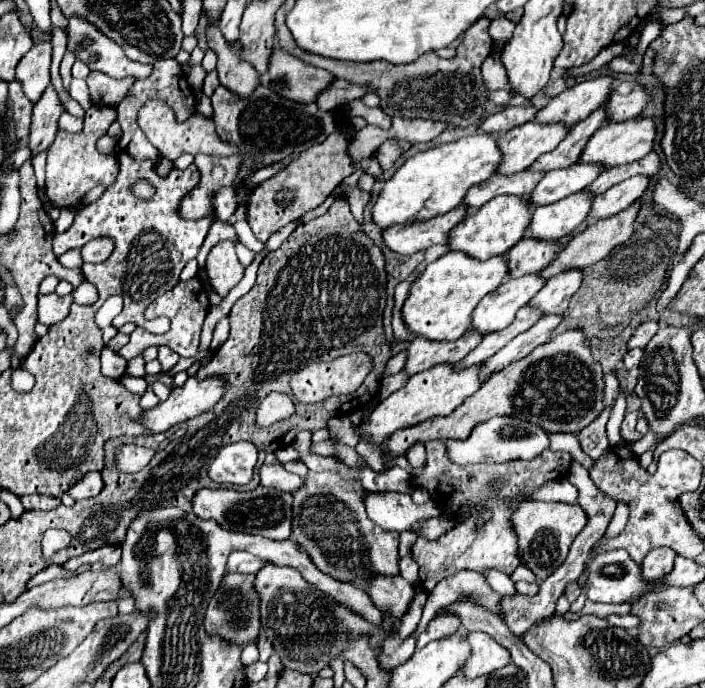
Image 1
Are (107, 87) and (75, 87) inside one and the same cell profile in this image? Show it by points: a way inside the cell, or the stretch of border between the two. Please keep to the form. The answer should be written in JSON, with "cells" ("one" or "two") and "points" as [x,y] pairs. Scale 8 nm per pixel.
{"cells":"two","points":[[86,79],[87,87],[89,90],[89,97],[93,105]]}

